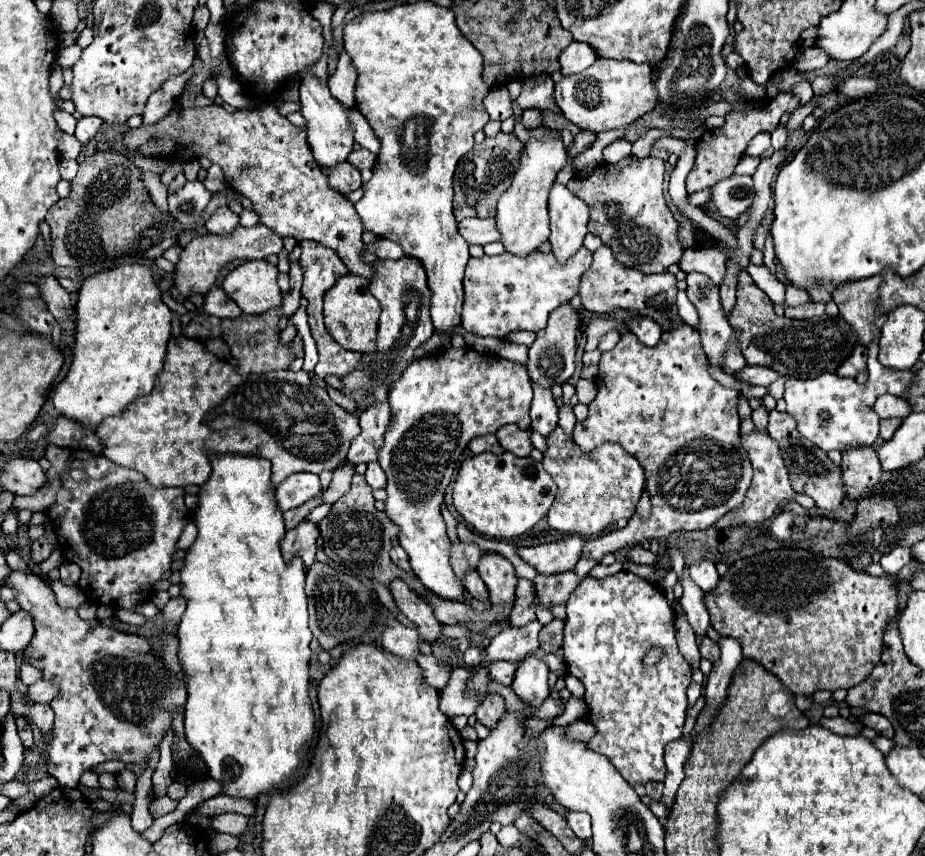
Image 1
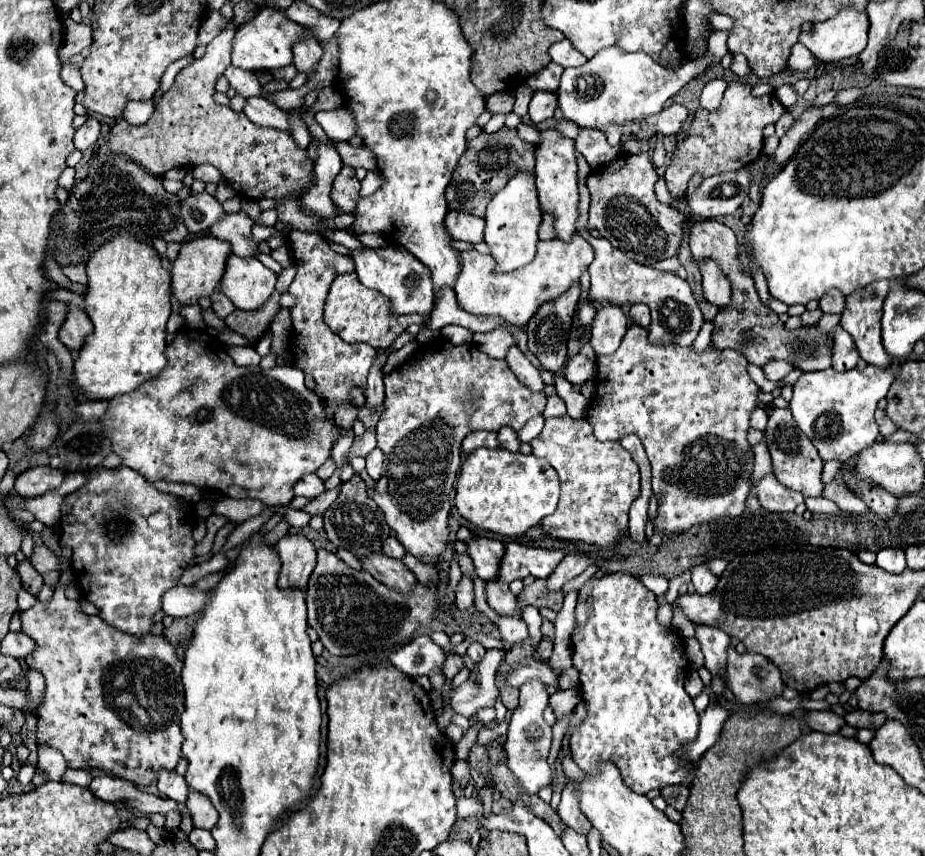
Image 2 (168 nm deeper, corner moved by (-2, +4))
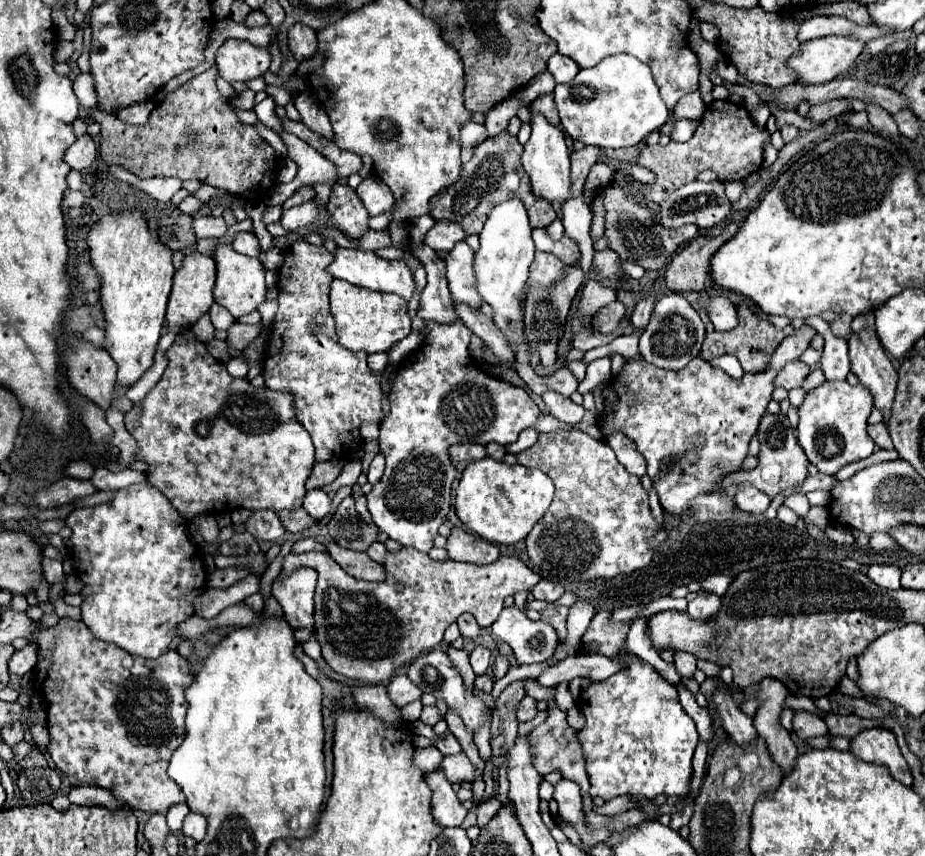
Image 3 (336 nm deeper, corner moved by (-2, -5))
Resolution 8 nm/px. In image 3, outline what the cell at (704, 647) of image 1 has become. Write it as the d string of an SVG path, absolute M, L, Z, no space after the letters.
M764 677L758 687L760 689L754 695L754 699L758 699L754 727L758 735L762 735L762 739L766 741L774 761L782 765L784 773L788 773L794 767L794 759L798 755L790 733L780 725L780 713L786 703L788 689L782 681L774 677Z

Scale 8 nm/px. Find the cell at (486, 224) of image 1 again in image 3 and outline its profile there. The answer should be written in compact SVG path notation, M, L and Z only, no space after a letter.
M436 221L436 225L426 233L426 245L434 251L450 251L456 243L462 243L466 239L466 233L462 225L452 221Z

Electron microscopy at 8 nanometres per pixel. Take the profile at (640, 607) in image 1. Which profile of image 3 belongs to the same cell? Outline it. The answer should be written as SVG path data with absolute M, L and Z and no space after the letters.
M598 611L582 637L584 645L590 645L596 653L604 657L622 657L622 669L610 679L600 683L590 683L590 687L580 693L576 705L586 715L584 729L578 731L578 739L586 759L586 771L590 779L590 795L602 797L604 801L618 795L634 795L654 799L656 795L668 797L688 797L692 781L692 755L698 745L698 731L694 719L682 709L676 685L668 683L650 663L626 651L626 635L630 631L630 621L614 623L610 611Z

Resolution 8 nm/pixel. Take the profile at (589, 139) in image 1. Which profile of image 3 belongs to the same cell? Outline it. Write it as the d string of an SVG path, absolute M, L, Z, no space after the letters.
M586 145L584 149L572 153L572 197L582 193L590 169L602 161L602 155L604 149L600 149L598 145Z

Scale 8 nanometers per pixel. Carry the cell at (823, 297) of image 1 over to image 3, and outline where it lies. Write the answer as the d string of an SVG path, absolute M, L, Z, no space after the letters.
M838 313L834 321L830 321L830 329L834 335L838 337L844 337L848 339L852 335L852 329L850 329L850 323L852 323L852 317L848 313Z

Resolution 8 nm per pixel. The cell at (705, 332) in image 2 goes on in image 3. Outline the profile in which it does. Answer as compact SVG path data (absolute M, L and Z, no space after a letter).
M723 355L721 357L716 357L716 359L710 359L708 361L710 365L716 365L716 367L722 367L728 375L732 375L732 377L742 377L744 375L744 371L738 361L738 359L733 355Z

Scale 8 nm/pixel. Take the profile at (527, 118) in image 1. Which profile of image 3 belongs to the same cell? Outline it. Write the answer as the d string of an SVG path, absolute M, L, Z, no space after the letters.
M540 95L536 101L530 103L532 113L540 113L550 121L550 125L560 125L558 121L558 111L554 109L554 97L552 95Z

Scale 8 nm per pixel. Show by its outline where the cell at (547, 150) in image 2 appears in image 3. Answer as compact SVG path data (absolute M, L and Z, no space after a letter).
M532 113L532 135L528 143L524 145L524 155L522 155L522 165L526 173L530 175L532 181L532 191L536 197L542 197L550 203L560 201L566 203L570 197L570 151L564 143L564 133L550 125L542 115Z

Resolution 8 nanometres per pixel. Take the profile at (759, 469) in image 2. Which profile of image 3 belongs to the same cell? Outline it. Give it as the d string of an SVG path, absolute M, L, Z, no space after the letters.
M740 483L734 491L734 501L742 511L764 513L770 505L770 497L756 489L752 483Z

